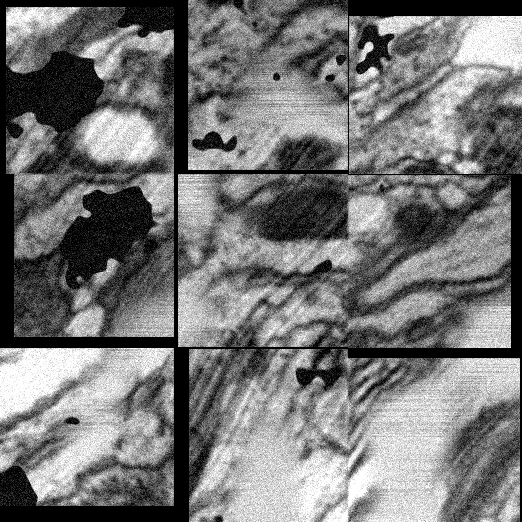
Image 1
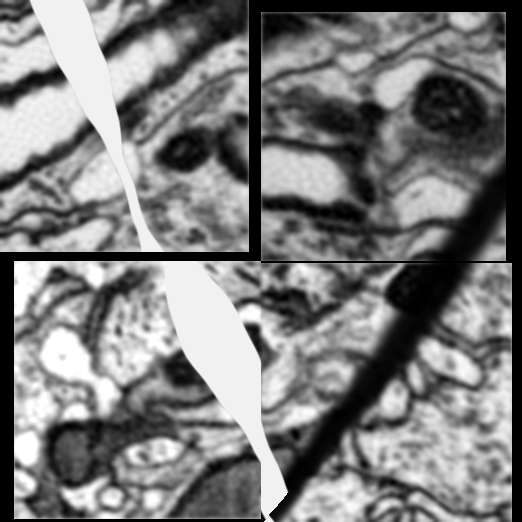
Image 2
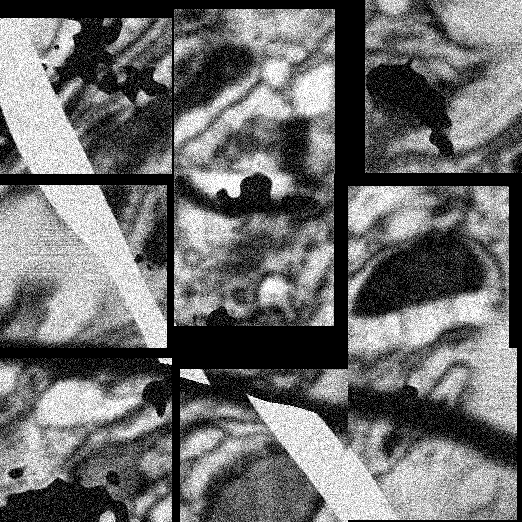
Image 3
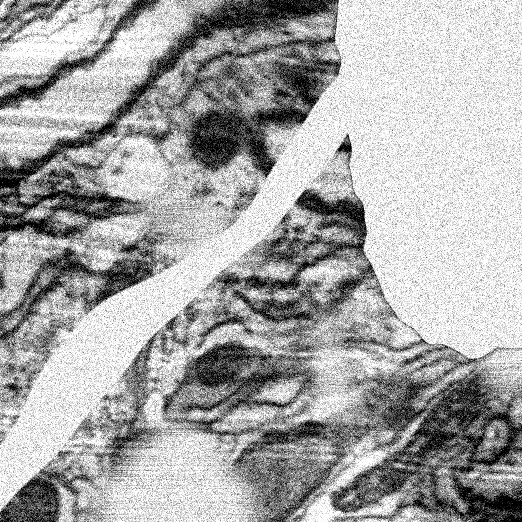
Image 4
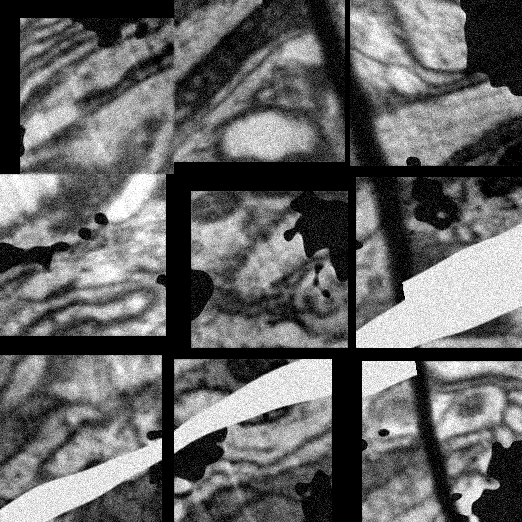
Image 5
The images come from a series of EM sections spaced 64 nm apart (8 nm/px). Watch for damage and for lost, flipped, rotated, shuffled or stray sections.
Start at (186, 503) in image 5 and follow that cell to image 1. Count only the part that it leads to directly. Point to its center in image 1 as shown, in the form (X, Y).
(83, 297)

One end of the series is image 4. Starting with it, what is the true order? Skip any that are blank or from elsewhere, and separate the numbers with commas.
4, 2, 3, 1, 5

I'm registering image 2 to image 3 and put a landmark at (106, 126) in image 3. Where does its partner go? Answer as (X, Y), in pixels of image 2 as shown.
(145, 19)

